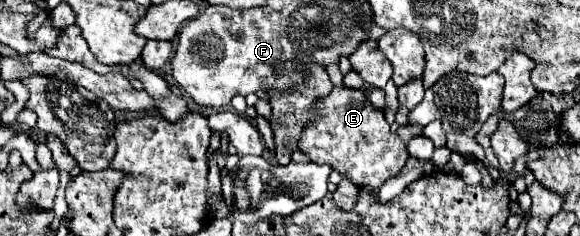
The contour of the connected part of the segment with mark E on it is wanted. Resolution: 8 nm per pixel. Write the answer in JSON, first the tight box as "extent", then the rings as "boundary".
{"extent":[300,87,408,189],"boundary":[[[334,87],[318,105],[318,115],[320,117],[304,129],[300,139],[300,151],[306,153],[312,163],[330,165],[358,187],[372,189],[378,189],[388,177],[398,175],[404,167],[408,159],[406,143],[390,129],[384,113],[376,111],[362,91]]]}

